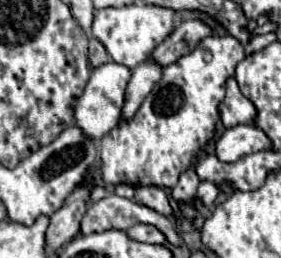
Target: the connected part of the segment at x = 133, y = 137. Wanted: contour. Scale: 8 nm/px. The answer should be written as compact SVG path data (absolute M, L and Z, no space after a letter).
M211 35L201 39L191 53L167 65L135 119L117 125L101 139L101 177L115 185L157 185L173 189L179 175L191 167L197 151L215 137L225 81L235 75L235 67L243 57L245 49L235 37Z

